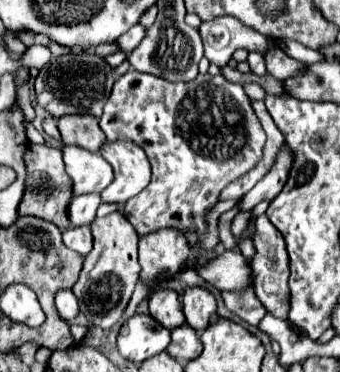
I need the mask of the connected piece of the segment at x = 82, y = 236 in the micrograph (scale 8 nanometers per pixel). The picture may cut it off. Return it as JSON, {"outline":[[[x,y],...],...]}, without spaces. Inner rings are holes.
{"outline":[[[68,227],[64,233],[62,233],[62,239],[64,243],[80,253],[80,255],[88,255],[90,249],[92,249],[92,233],[90,233],[90,227]]]}

